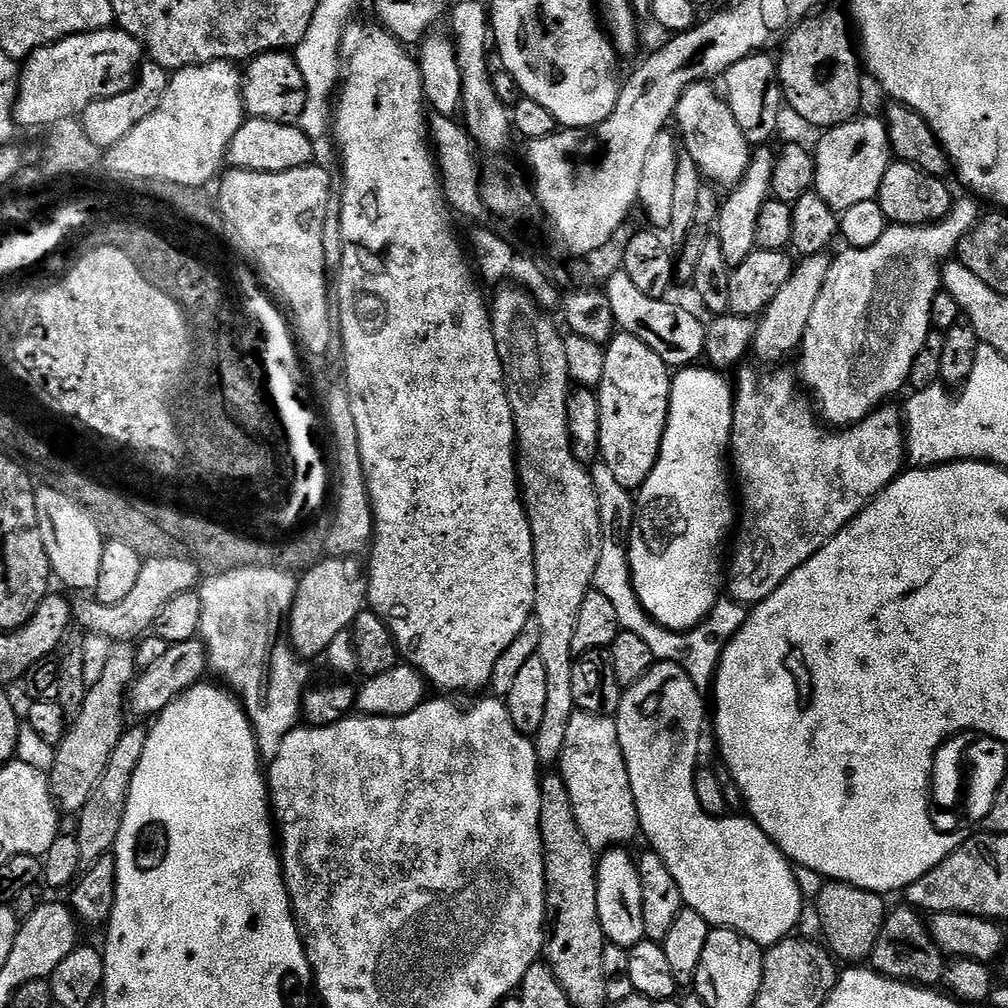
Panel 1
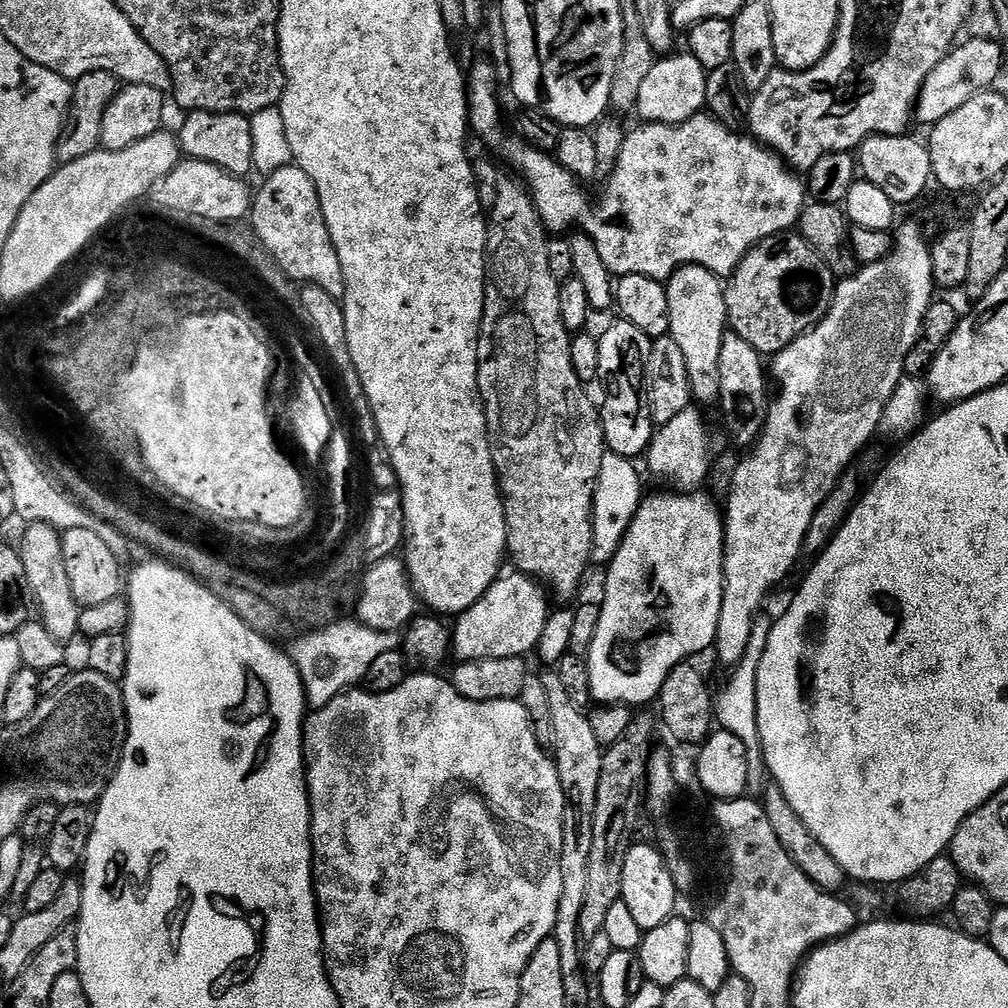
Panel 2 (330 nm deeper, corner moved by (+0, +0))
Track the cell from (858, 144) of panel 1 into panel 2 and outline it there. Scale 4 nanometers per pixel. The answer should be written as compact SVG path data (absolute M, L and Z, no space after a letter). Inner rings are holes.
M995 39L992 40L968 40L964 45L961 43L953 47L948 56L938 66L934 66L934 70L930 70L920 97L916 100L914 116L917 121L921 120L925 126L942 122L946 114L954 114L958 106L968 102L976 93L991 89L995 85L992 83L1000 76L1005 49Z

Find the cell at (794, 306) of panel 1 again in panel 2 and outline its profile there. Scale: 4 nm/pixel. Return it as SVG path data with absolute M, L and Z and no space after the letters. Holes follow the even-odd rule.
M690 406L677 414L672 421L659 425L653 431L652 442L648 445L646 461L648 468L658 479L668 479L673 489L688 494L708 476L712 468L712 436L708 433L708 424L704 421L701 409Z

